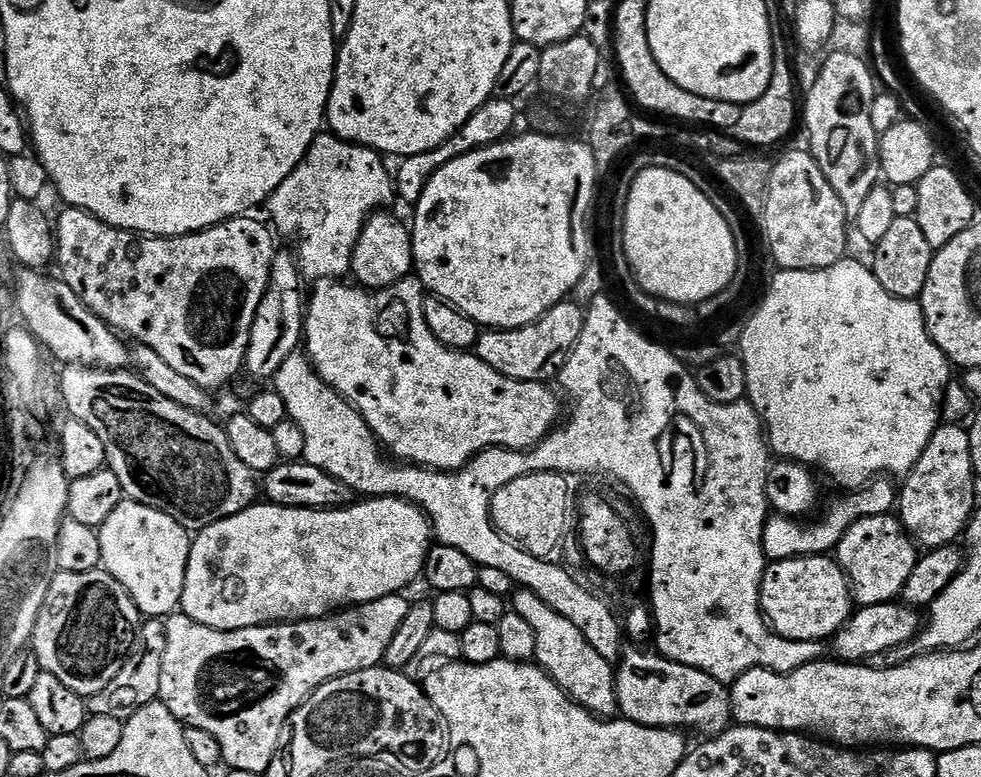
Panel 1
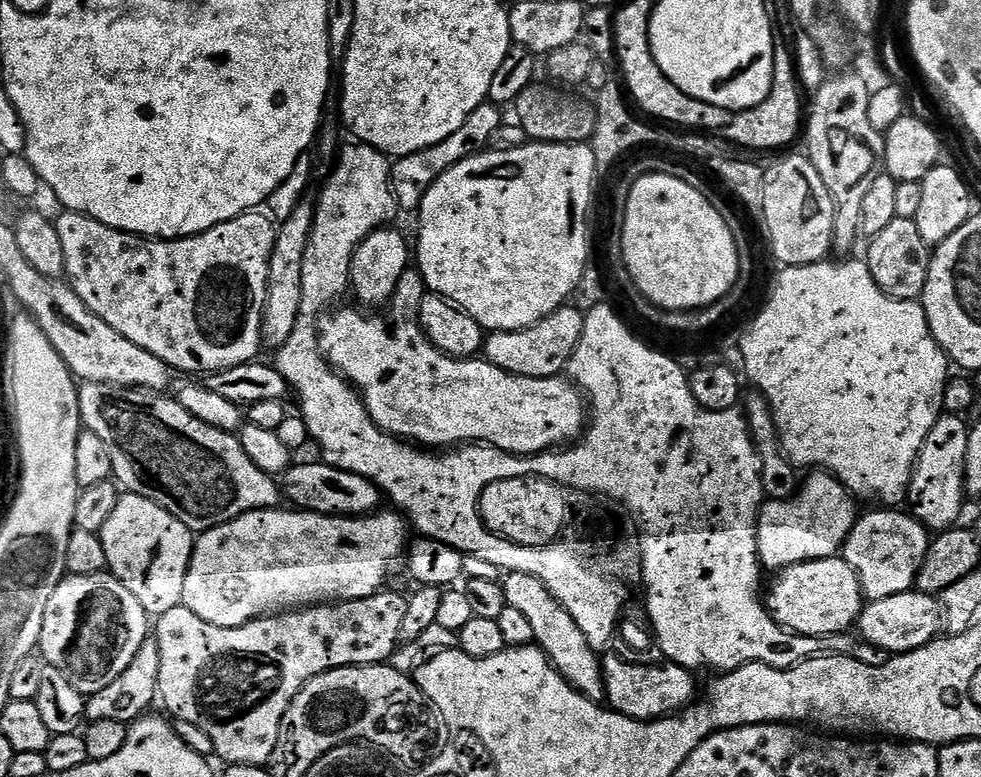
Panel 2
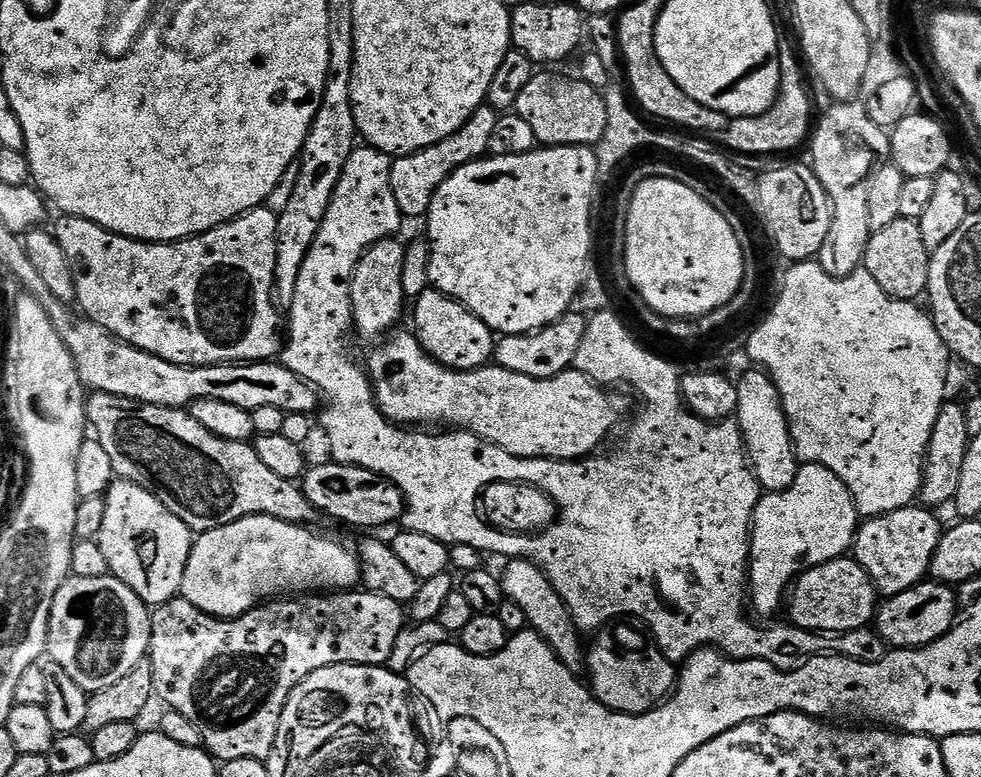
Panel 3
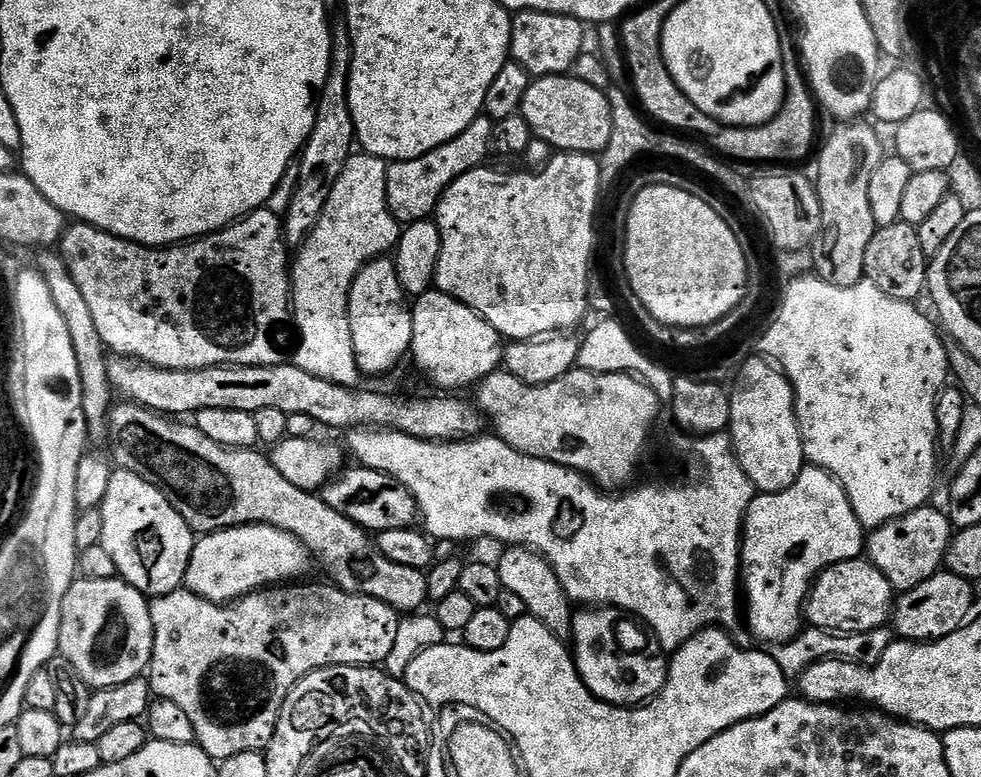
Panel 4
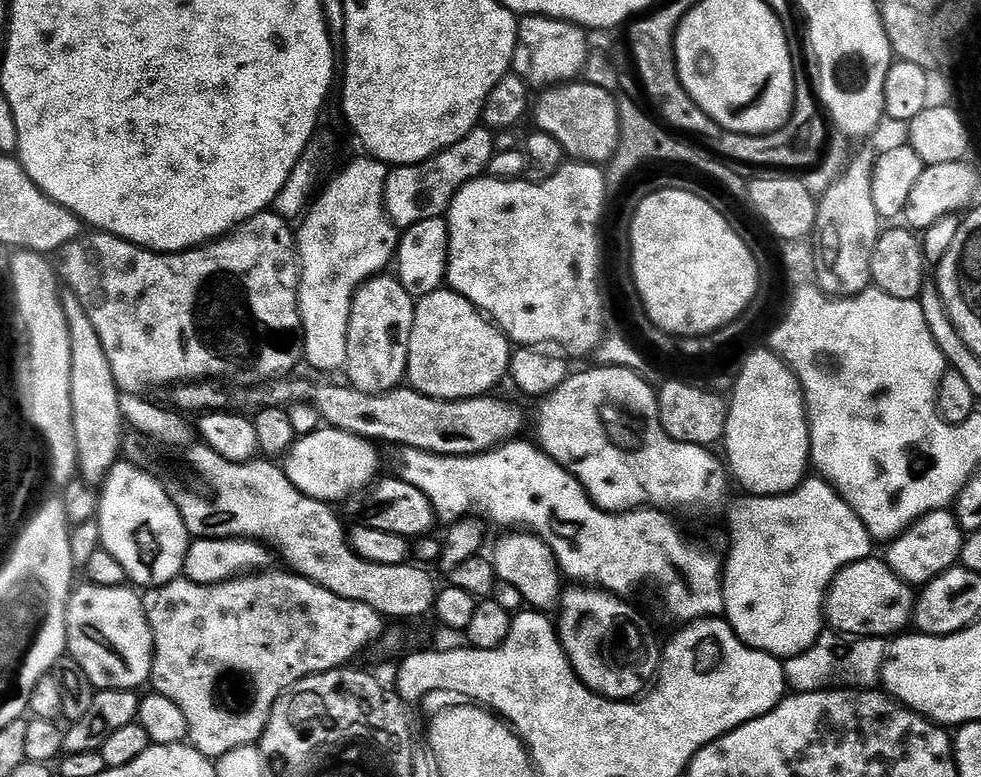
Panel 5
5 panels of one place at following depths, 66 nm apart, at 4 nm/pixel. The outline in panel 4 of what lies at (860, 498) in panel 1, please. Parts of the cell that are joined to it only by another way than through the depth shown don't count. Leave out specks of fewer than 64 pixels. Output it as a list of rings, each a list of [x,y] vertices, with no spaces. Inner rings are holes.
[[[806,466],[798,474],[794,486],[781,492],[757,494],[744,515],[740,542],[742,596],[746,601],[746,624],[752,627],[753,634],[765,640],[768,646],[784,644],[800,635],[805,623],[804,601],[816,577],[832,564],[857,559],[865,548],[866,530],[858,522],[850,498],[846,498],[846,490],[842,490],[840,483],[826,470]]]

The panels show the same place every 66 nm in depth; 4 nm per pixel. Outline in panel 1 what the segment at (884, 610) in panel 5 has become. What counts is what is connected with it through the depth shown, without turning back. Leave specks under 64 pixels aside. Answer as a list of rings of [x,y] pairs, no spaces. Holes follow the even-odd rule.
[[[831,555],[796,556],[792,560],[769,563],[760,583],[760,611],[764,613],[769,628],[784,640],[827,641],[836,635],[854,612],[852,587],[848,585],[842,566]]]

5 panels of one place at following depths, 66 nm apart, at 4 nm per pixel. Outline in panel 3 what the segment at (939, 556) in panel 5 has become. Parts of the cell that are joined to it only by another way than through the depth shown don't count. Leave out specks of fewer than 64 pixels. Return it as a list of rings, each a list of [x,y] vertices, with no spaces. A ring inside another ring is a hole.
[[[909,506],[890,514],[865,519],[856,529],[851,555],[870,574],[872,584],[881,597],[902,594],[920,583],[932,571],[934,550],[942,531],[937,513],[927,506]]]

